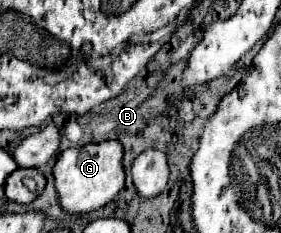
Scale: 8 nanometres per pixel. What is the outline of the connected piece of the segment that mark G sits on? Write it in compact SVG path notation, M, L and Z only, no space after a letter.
M113 140L101 144L87 144L81 148L69 148L61 152L57 164L53 166L53 184L63 212L85 214L109 204L117 196L117 190L121 190L125 184L121 160L123 148L119 142Z

